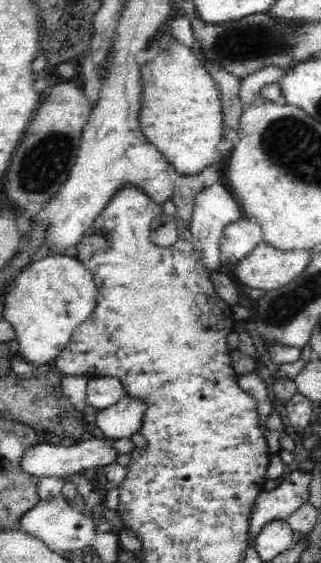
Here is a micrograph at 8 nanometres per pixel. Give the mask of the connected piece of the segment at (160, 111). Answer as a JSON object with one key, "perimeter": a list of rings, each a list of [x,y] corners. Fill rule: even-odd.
{"perimeter":[[[166,31],[159,36],[158,44],[155,45],[160,48],[162,54],[158,58],[145,62],[151,68],[152,77],[144,88],[145,102],[139,110],[141,130],[149,141],[165,155],[175,176],[199,175],[205,168],[219,166],[225,160],[225,155],[217,147],[225,136],[225,119],[223,119],[219,89],[216,82],[200,63],[199,56],[192,47],[173,40]]]}

